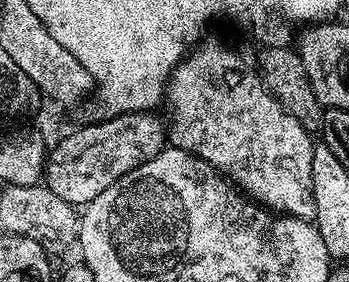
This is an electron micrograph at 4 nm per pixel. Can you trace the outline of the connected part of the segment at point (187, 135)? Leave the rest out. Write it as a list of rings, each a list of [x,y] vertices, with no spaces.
[[[208,43],[205,47],[197,46],[189,50],[188,54],[180,60],[180,64],[172,70],[171,77],[168,78],[166,88],[166,107],[168,103],[169,111],[166,114],[166,135],[171,146],[180,147],[192,155],[198,156],[202,161],[206,161],[215,171],[220,172],[225,179],[231,181],[241,192],[247,193],[255,202],[271,209],[276,213],[286,215],[296,215],[299,219],[315,220],[316,210],[314,209],[314,193],[312,192],[312,149],[314,146],[313,136],[290,113],[282,109],[282,105],[274,96],[268,92],[264,85],[264,80],[260,78],[255,70],[252,71],[244,64],[244,59],[240,55],[235,55],[228,47],[223,47],[220,43]]]

